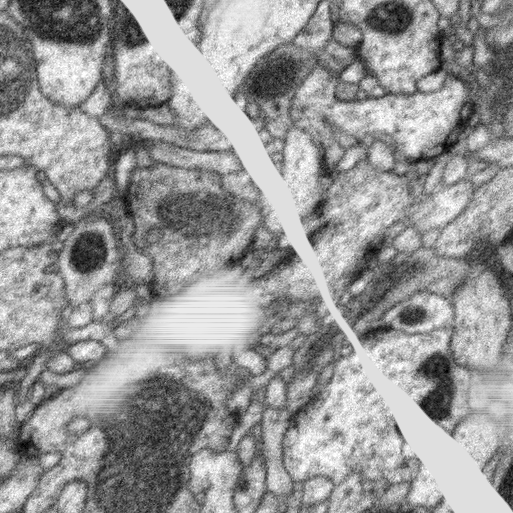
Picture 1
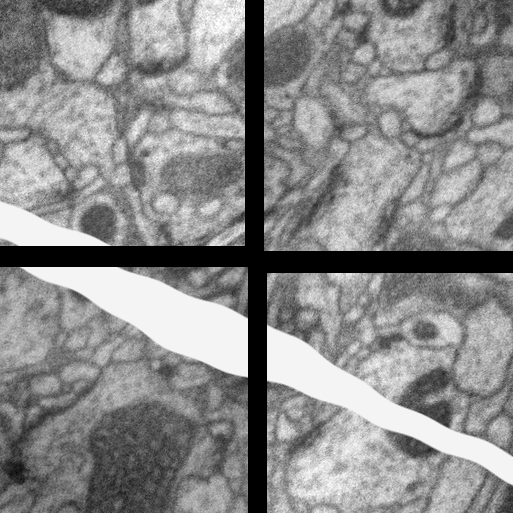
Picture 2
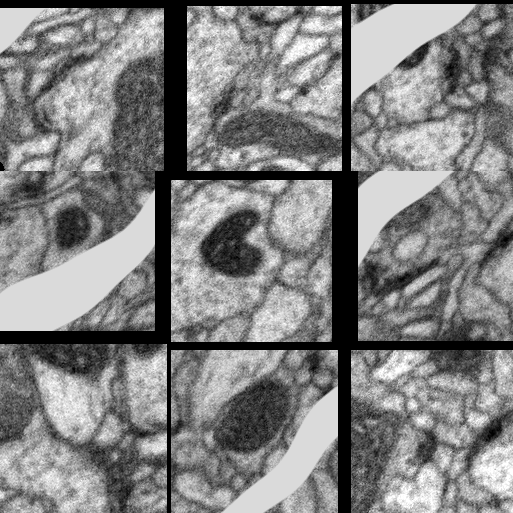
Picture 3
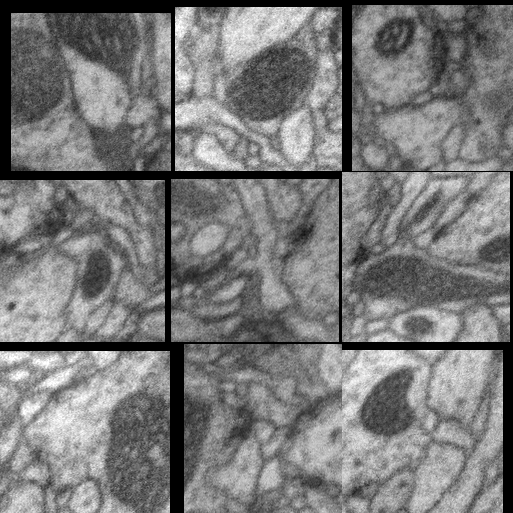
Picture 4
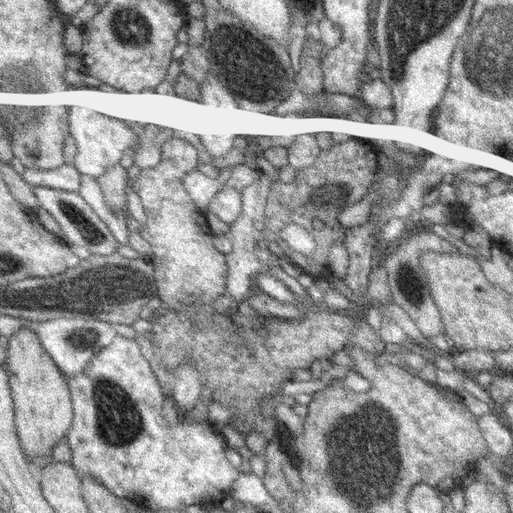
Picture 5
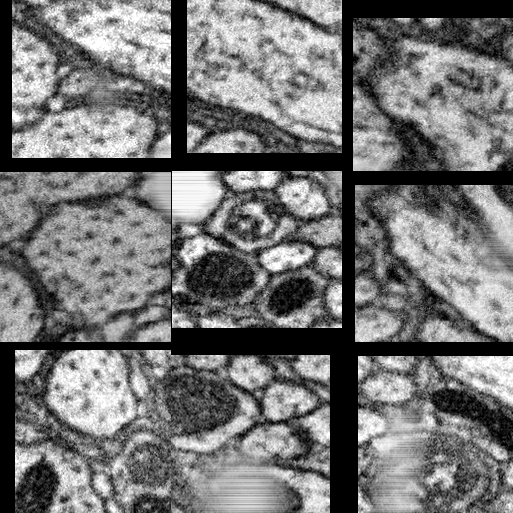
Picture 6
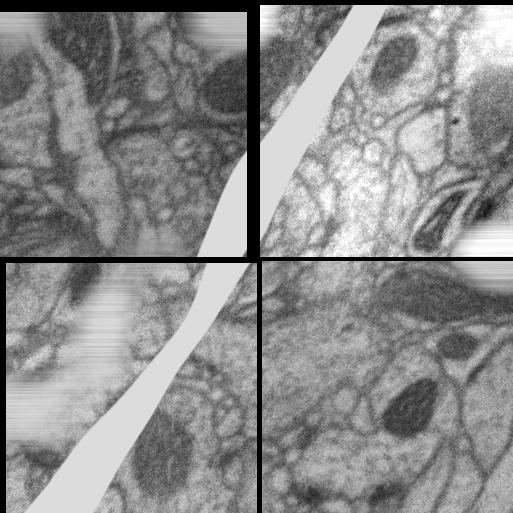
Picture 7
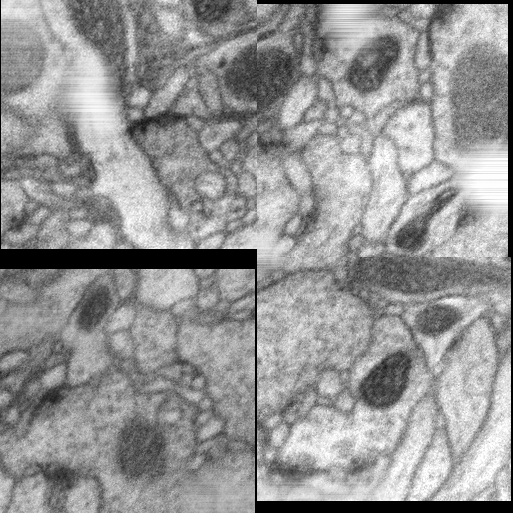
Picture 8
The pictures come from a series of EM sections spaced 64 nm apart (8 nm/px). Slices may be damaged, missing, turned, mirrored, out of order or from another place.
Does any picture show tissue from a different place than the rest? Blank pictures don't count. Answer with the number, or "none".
6

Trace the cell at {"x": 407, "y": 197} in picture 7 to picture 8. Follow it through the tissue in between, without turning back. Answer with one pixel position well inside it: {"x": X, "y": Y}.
{"x": 391, "y": 189}

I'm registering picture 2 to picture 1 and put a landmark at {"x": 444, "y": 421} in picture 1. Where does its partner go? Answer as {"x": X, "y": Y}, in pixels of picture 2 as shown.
{"x": 434, "y": 457}

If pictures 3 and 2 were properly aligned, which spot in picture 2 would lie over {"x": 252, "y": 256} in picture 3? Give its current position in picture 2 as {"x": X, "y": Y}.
{"x": 438, "y": 414}

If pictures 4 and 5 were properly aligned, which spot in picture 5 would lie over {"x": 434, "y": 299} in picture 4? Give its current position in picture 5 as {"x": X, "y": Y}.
{"x": 73, "y": 308}

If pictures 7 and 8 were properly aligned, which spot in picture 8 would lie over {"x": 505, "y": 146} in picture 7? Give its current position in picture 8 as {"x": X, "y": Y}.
{"x": 495, "y": 144}

